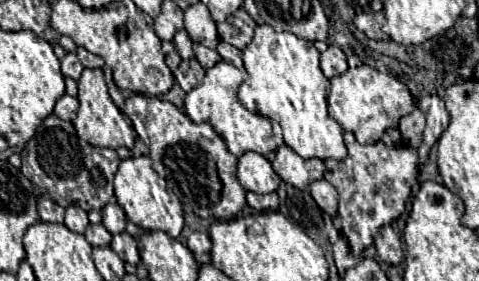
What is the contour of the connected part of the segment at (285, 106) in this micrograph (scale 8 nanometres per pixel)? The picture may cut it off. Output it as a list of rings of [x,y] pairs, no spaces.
[[[257,25],[255,29],[255,37],[253,41],[243,49],[243,63],[245,69],[249,73],[249,79],[241,83],[239,87],[239,101],[249,109],[249,111],[257,111],[273,121],[277,121],[283,129],[283,137],[285,137],[285,145],[291,147],[299,157],[303,159],[335,159],[341,161],[347,155],[345,143],[343,143],[343,129],[341,125],[331,119],[327,115],[327,87],[329,81],[325,79],[325,75],[321,75],[321,67],[319,67],[319,51],[315,49],[315,45],[311,41],[299,39],[293,33],[277,33],[273,27],[269,25]]]

